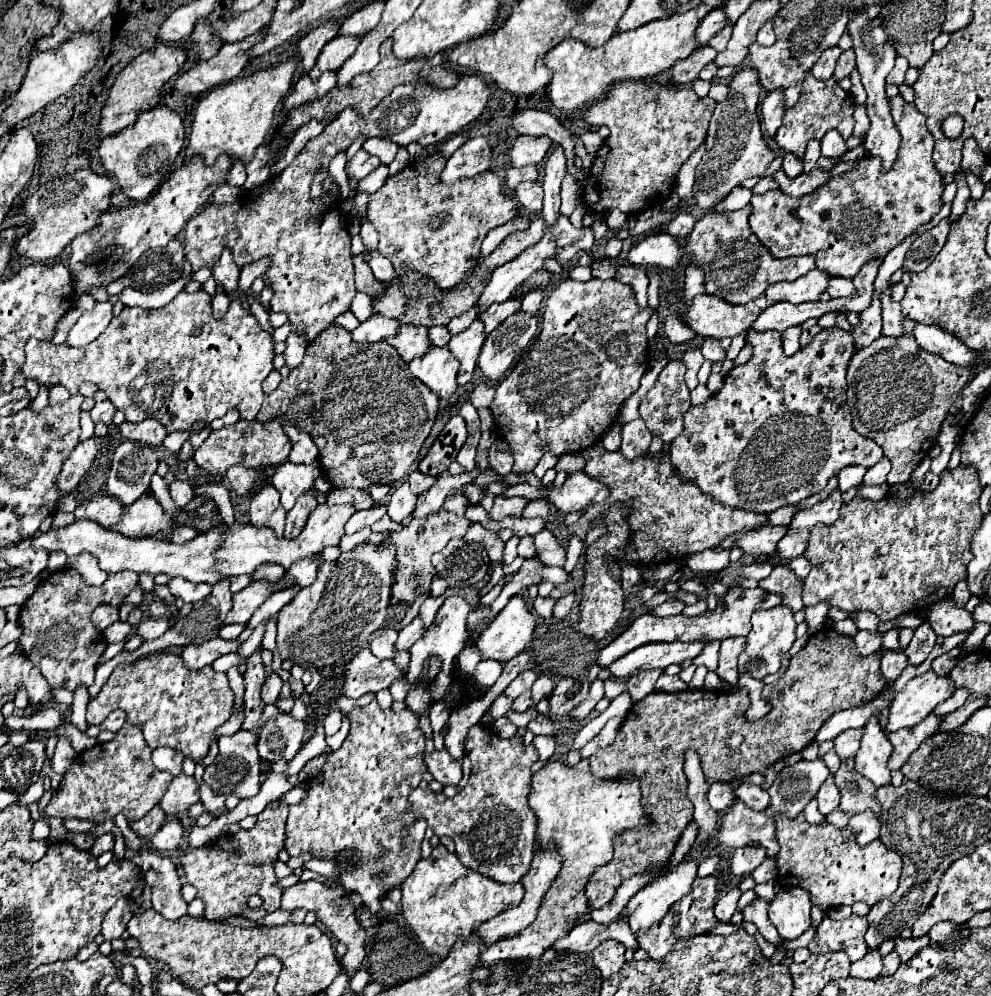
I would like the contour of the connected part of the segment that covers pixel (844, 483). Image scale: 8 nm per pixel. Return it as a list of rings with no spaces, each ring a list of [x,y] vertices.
[[[846,466],[840,476],[838,476],[838,482],[840,482],[840,492],[846,494],[850,488],[856,488],[862,484],[862,478],[866,474],[866,468],[864,466]]]

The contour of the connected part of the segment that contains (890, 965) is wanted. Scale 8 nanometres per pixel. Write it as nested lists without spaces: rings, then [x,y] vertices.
[[[890,952],[890,954],[888,954],[888,956],[884,956],[882,960],[884,960],[884,968],[882,968],[882,974],[886,974],[886,976],[894,974],[894,972],[898,970],[898,966],[900,966],[900,956],[898,956],[896,952]]]

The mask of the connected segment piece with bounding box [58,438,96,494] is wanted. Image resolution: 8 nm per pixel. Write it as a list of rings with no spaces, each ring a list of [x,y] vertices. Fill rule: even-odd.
[[[94,438],[78,442],[78,446],[72,450],[72,454],[68,456],[68,460],[62,466],[62,472],[58,478],[60,492],[66,494],[78,486],[80,478],[88,472],[94,456],[96,456],[96,440]]]

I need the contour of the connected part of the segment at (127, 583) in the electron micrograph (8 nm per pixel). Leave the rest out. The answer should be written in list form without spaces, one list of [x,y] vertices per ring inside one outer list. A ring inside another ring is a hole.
[[[72,568],[52,572],[44,584],[38,584],[36,592],[20,612],[22,636],[18,638],[18,644],[30,662],[42,672],[50,688],[76,690],[78,686],[92,686],[96,664],[108,644],[102,632],[92,626],[90,616],[98,604],[110,602],[118,596],[128,596],[136,586],[138,574],[120,572],[110,574],[102,586],[94,588],[84,584],[80,574]]]

